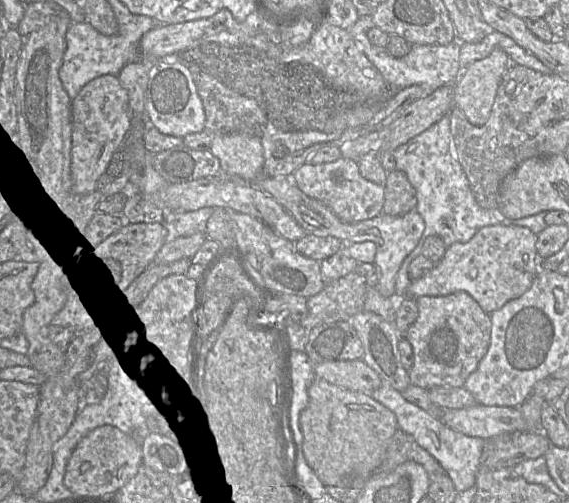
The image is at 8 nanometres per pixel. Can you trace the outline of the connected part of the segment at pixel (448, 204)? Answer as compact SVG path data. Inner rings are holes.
M449 114L442 117L433 126L397 147L393 151L396 169L404 172L416 191L416 210L425 223L424 232L412 252L403 260L395 279L395 294L393 297L383 297L376 286L367 287L363 310L373 312L389 321L389 317L396 314L400 307L400 299L408 295L409 265L422 252L428 236L440 236L446 247L453 243L468 242L481 228L490 225L518 225L530 229L534 234L540 234L546 227L547 212L520 219L507 219L496 209L483 209L476 202L469 185L469 181L460 165L454 149L454 141L450 131Z

